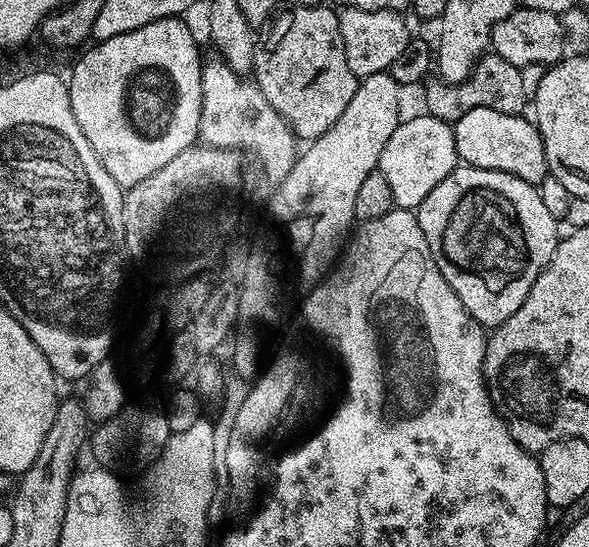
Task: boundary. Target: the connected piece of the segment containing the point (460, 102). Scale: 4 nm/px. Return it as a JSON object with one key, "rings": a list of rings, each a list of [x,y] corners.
{"rings":[[[493,52],[485,53],[481,57],[480,63],[472,69],[471,75],[459,84],[453,86],[447,82],[437,82],[428,88],[428,108],[427,115],[437,116],[439,120],[455,122],[475,108],[489,108],[498,110],[502,114],[511,116],[523,113],[524,104],[529,103],[526,91],[523,90],[523,74],[521,69],[501,56]]]}

